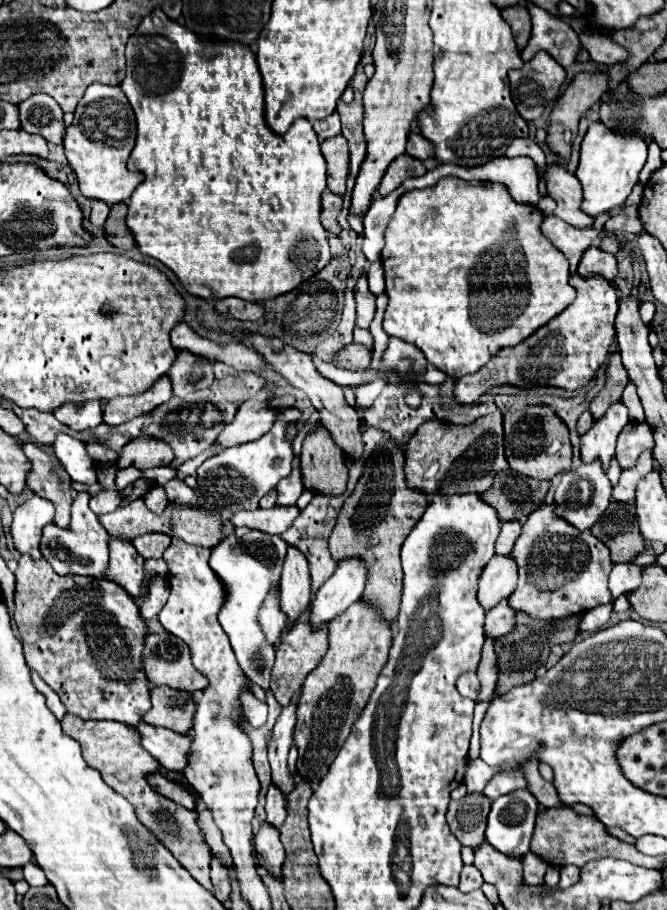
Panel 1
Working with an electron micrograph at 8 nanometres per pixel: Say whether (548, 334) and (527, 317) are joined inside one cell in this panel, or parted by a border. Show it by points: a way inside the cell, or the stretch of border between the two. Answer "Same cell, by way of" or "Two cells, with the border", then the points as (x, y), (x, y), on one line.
Two cells, with the border (503, 349), (515, 347), (515, 345), (522, 343), (527, 337), (535, 333), (537, 329), (547, 325), (553, 317), (562, 313), (573, 303)

